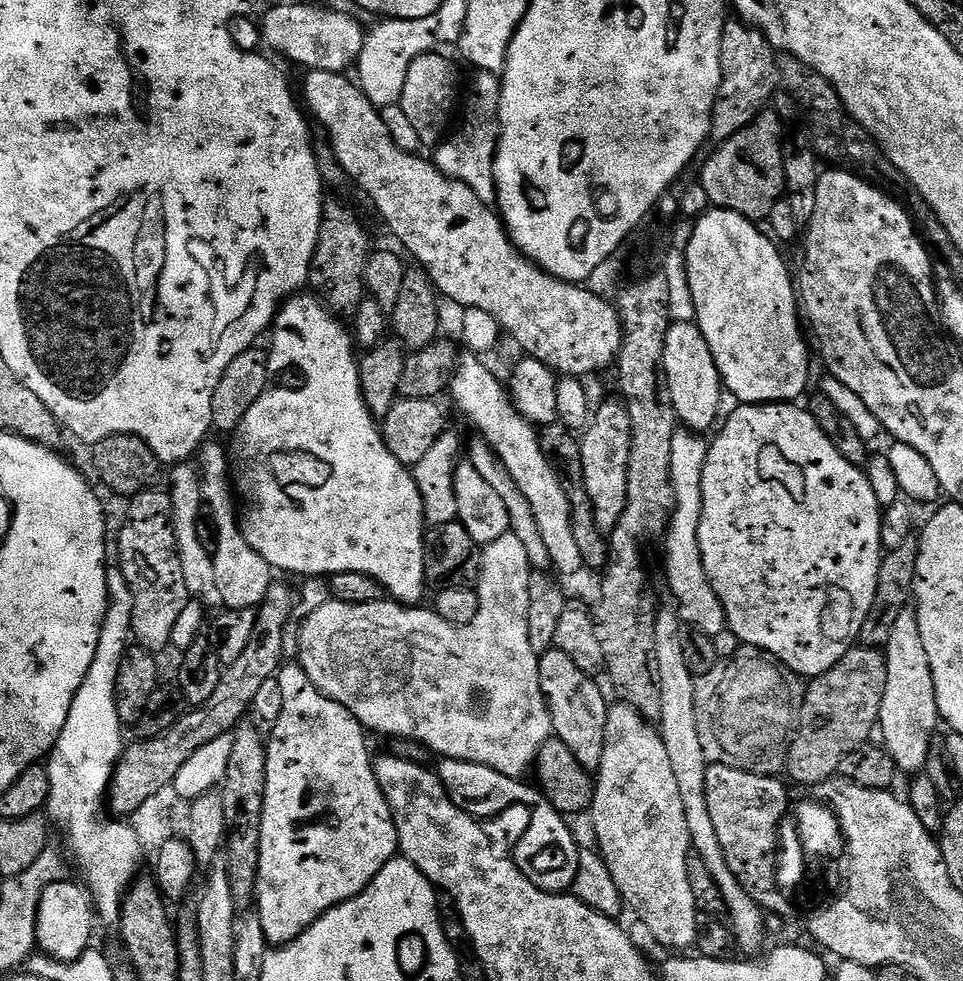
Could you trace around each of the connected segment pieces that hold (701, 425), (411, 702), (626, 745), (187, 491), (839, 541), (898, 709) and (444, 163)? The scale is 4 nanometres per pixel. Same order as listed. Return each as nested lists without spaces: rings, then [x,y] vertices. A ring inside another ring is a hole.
[[[695,322],[673,323],[668,331],[664,373],[670,386],[670,398],[674,398],[677,421],[693,433],[707,433],[707,428],[715,422],[716,415],[720,412],[722,381],[720,371],[716,369],[714,354],[710,354],[710,346],[706,346],[706,338]]]
[[[509,534],[483,545],[482,567],[478,581],[480,596],[478,614],[469,625],[464,627],[446,623],[428,624],[428,612],[424,606],[398,604],[391,598],[369,604],[343,604],[329,599],[328,603],[321,606],[314,614],[303,617],[298,663],[306,670],[314,686],[322,690],[322,694],[346,706],[346,710],[350,710],[350,714],[354,714],[354,718],[358,718],[358,722],[369,733],[381,732],[384,736],[397,736],[397,741],[424,745],[429,753],[437,752],[440,756],[449,756],[452,760],[465,760],[468,764],[481,764],[484,768],[493,768],[500,776],[509,776],[509,781],[519,781],[531,768],[533,771],[534,765],[540,759],[541,748],[554,736],[548,701],[544,699],[540,685],[540,656],[534,650],[534,646],[530,646],[528,615],[530,614],[530,578],[533,571],[531,562],[526,558],[526,546],[522,546],[522,542],[518,542],[516,536]]]
[[[616,702],[608,710],[608,729],[606,730],[606,746],[602,762],[594,776],[596,793],[592,799],[590,817],[592,816],[592,832],[596,835],[595,847],[600,857],[606,862],[606,870],[610,870],[610,878],[614,878],[614,886],[618,886],[620,897],[629,909],[633,908],[644,919],[648,932],[664,948],[692,948],[696,942],[696,930],[698,927],[698,909],[694,902],[694,890],[690,890],[690,878],[688,877],[688,857],[692,848],[692,839],[686,826],[686,810],[682,810],[682,794],[678,794],[678,782],[674,778],[674,770],[670,767],[670,757],[666,754],[666,746],[662,742],[659,731],[645,718],[638,714],[629,704]]]
[[[191,463],[175,465],[172,472],[172,521],[178,538],[178,550],[182,558],[182,574],[186,578],[188,595],[195,603],[204,605],[205,609],[220,610],[224,608],[222,590],[218,590],[218,578],[214,574],[213,553],[200,541],[200,508],[204,504],[204,489],[202,487],[202,476]]]
[[[785,402],[783,404],[740,404],[729,414],[728,421],[724,424],[724,429],[716,436],[716,441],[713,439],[709,443],[706,466],[702,470],[702,518],[698,522],[698,546],[702,550],[702,566],[706,566],[706,574],[710,578],[710,586],[714,586],[714,594],[718,594],[718,598],[722,602],[726,628],[737,635],[741,645],[748,647],[749,644],[752,647],[749,649],[759,650],[761,653],[767,654],[771,659],[779,660],[780,663],[786,665],[791,672],[795,672],[801,678],[815,678],[826,670],[833,668],[852,649],[857,641],[859,641],[860,631],[866,622],[866,618],[872,613],[874,598],[878,590],[878,570],[880,569],[882,559],[882,549],[880,546],[880,517],[882,515],[882,507],[878,499],[874,498],[873,487],[870,486],[865,469],[846,462],[846,458],[842,458],[842,454],[838,454],[838,450],[834,450],[830,438],[826,438],[826,434],[822,434],[822,430],[818,426],[816,419],[803,407],[796,407],[800,406],[792,402]]]
[[[905,614],[894,622],[890,642],[883,649],[886,658],[886,694],[882,694],[879,731],[884,731],[883,747],[888,749],[901,773],[920,774],[925,771],[928,753],[932,751],[936,727],[942,721],[934,694],[934,674],[930,670],[930,658],[926,658],[926,646],[922,646],[922,630],[911,615]]]
[[[477,71],[475,75],[472,89],[469,92],[467,89],[462,100],[464,117],[460,120],[460,129],[456,133],[453,131],[440,147],[435,149],[434,163],[439,172],[446,174],[451,180],[465,184],[470,190],[474,190],[474,194],[478,194],[478,198],[482,198],[484,204],[492,206],[496,204],[494,162],[500,141],[501,77],[494,72],[482,71]]]

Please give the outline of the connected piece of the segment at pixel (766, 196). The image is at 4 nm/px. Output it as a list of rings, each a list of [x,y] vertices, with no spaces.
[[[765,110],[752,119],[738,134],[719,145],[720,148],[704,164],[704,173],[698,176],[699,183],[703,184],[706,194],[710,194],[712,208],[725,208],[728,212],[742,214],[753,222],[767,221],[775,204],[785,195],[784,183],[784,124],[780,116],[773,110]]]

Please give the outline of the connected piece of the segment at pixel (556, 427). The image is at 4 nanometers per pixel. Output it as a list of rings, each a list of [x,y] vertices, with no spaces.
[[[564,378],[559,381],[558,410],[559,422],[543,425],[539,429],[540,449],[544,455],[552,461],[552,468],[556,472],[558,482],[566,494],[566,498],[572,507],[572,529],[574,530],[574,542],[584,559],[584,568],[597,568],[603,570],[608,567],[608,541],[609,537],[602,530],[598,530],[598,522],[594,522],[596,511],[590,502],[590,494],[586,494],[586,473],[582,470],[582,454],[580,453],[580,441],[574,435],[583,433],[590,423],[593,415],[593,405],[588,405],[588,392],[583,388],[581,381],[576,378]]]

